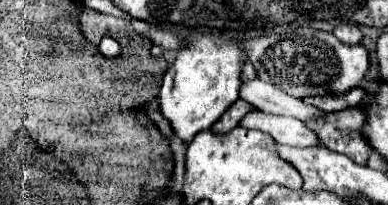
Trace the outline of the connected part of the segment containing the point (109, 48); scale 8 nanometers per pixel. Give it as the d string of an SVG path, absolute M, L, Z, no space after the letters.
M105 35L105 37L101 39L101 43L99 43L99 51L101 51L101 55L105 55L105 57L115 57L121 49L119 49L119 43L117 43L113 37Z

